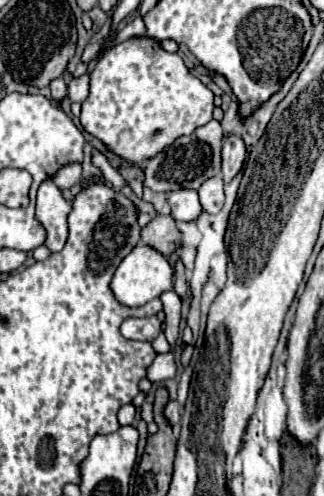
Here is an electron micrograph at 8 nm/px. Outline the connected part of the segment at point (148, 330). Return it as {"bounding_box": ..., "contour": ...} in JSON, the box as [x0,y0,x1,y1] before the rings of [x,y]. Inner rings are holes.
{"bounding_box":[122,316,162,340],"contour":[[[158,316],[148,318],[128,318],[122,324],[122,334],[132,340],[154,340],[162,330],[162,320]]]}

